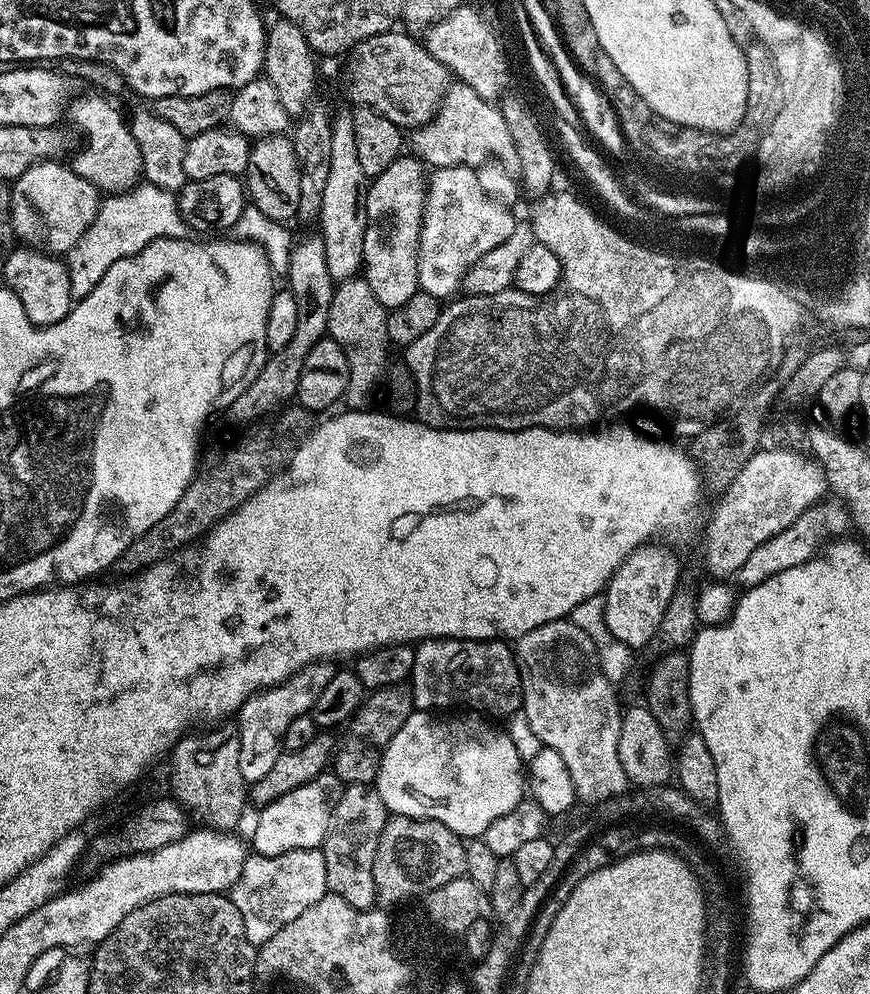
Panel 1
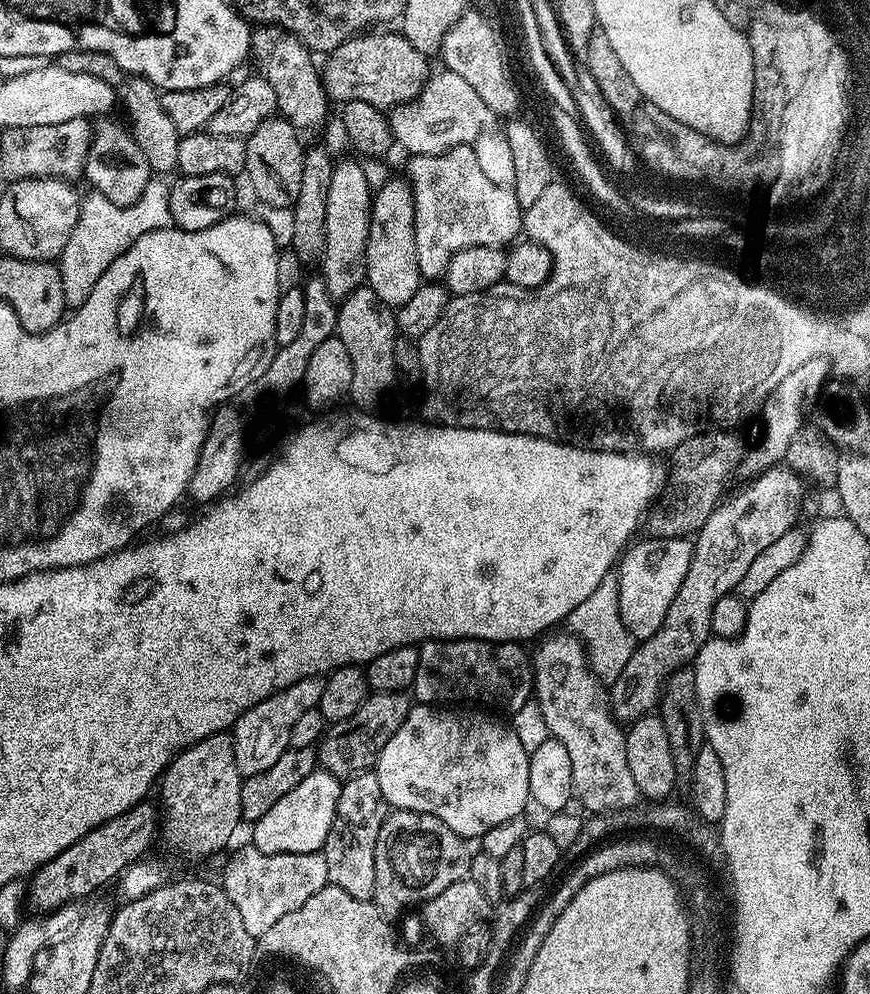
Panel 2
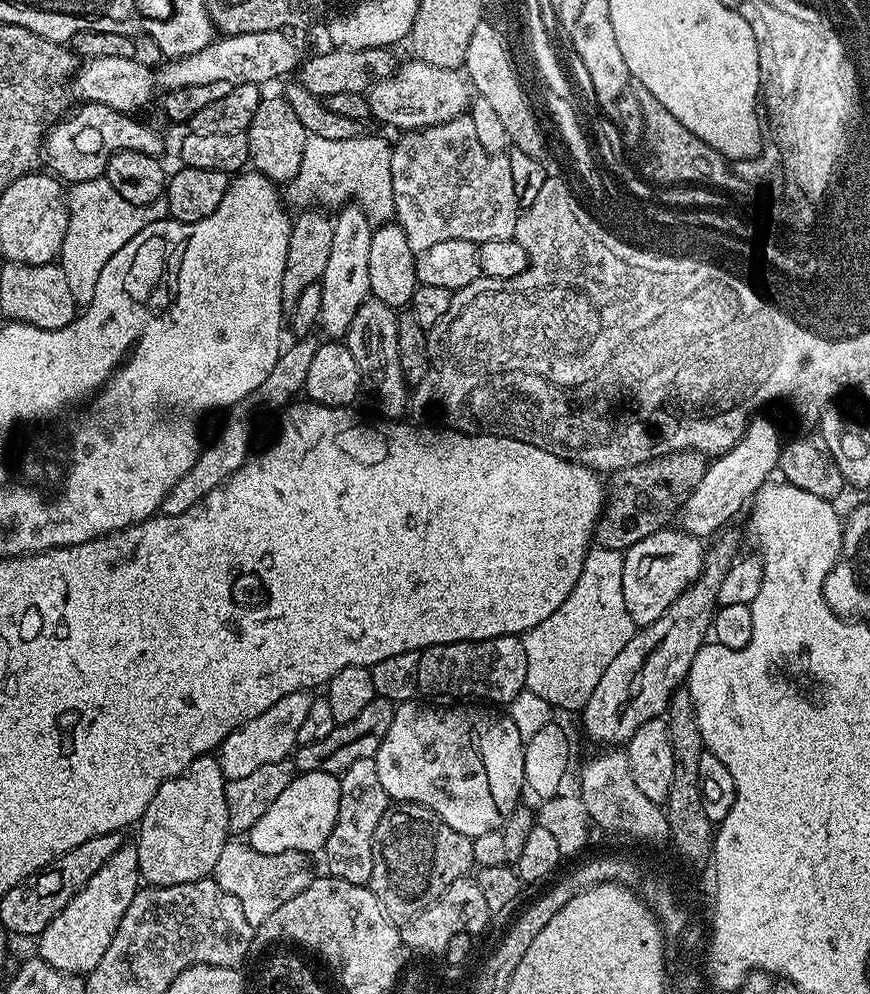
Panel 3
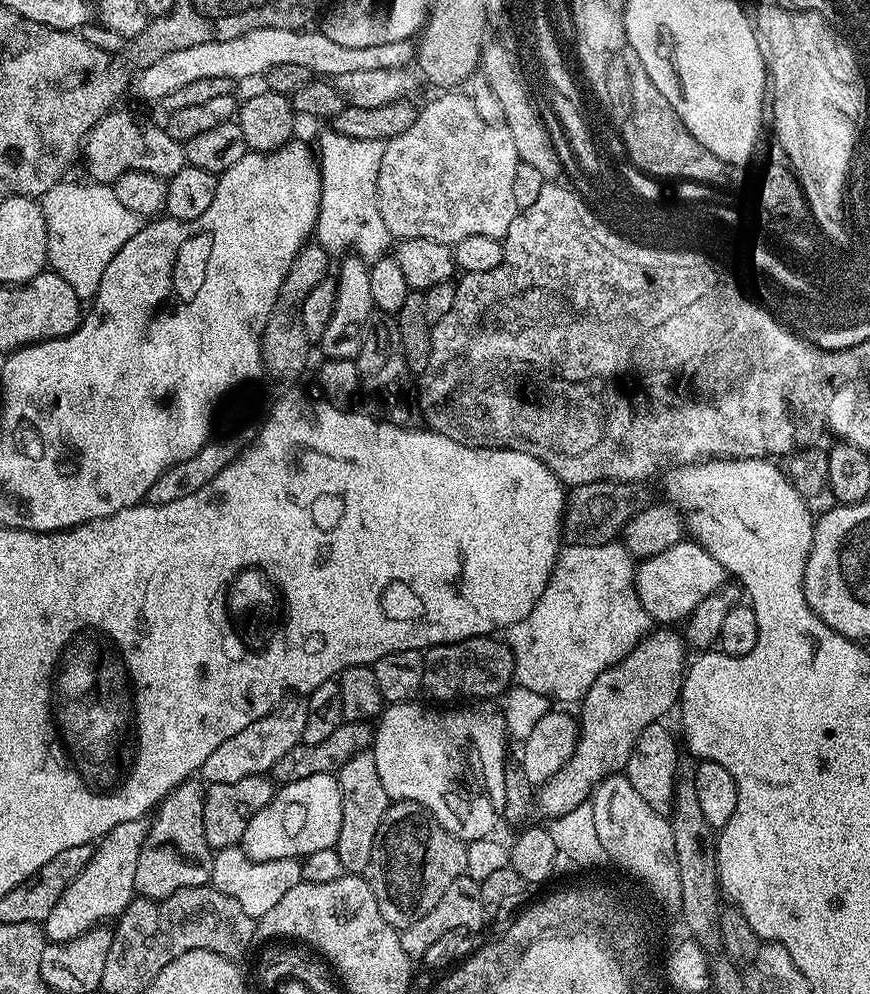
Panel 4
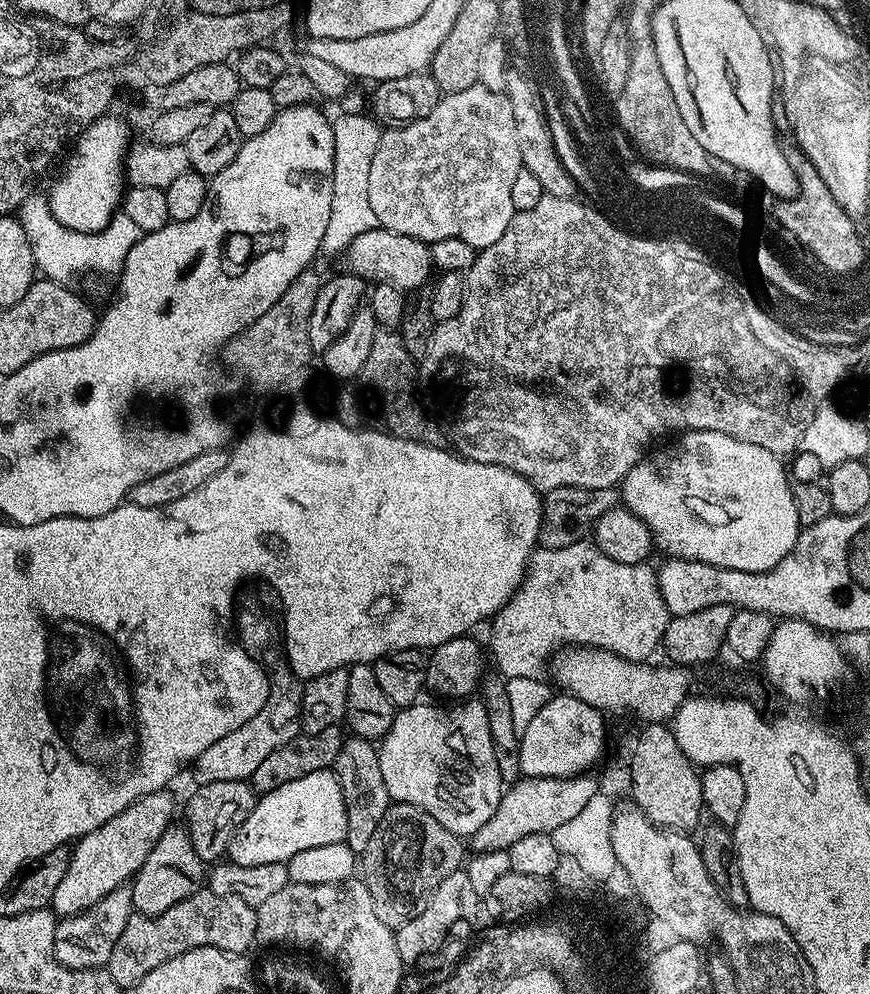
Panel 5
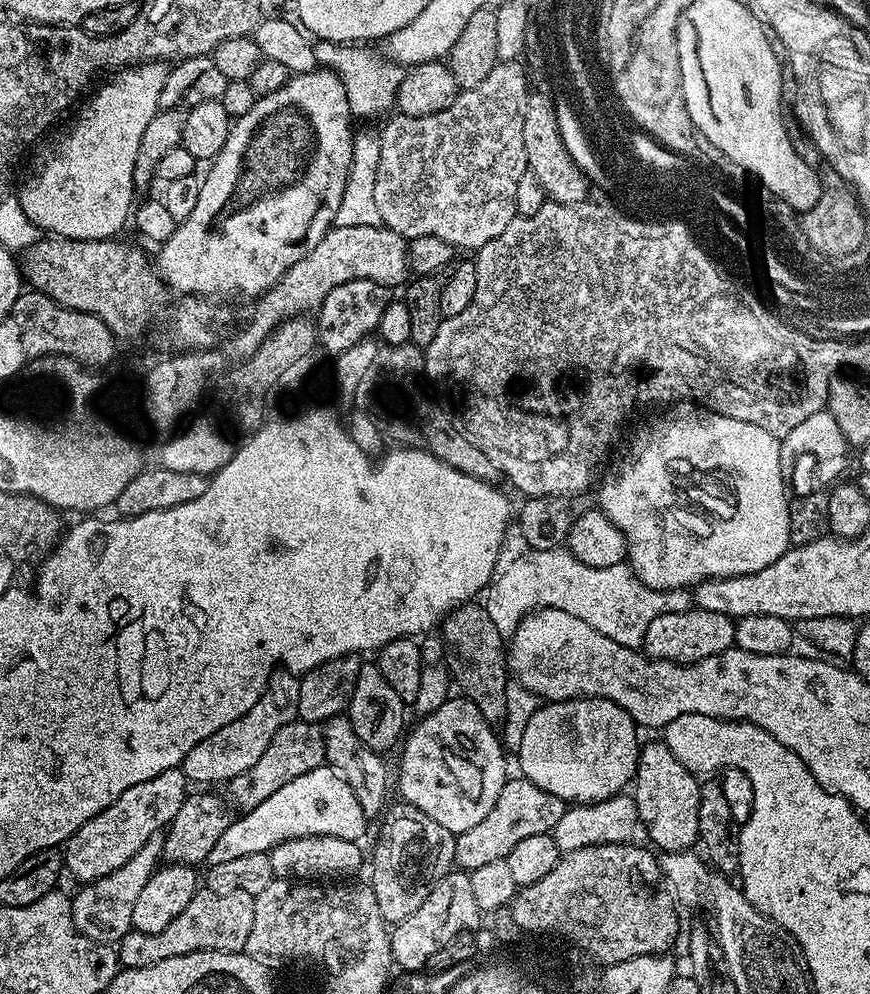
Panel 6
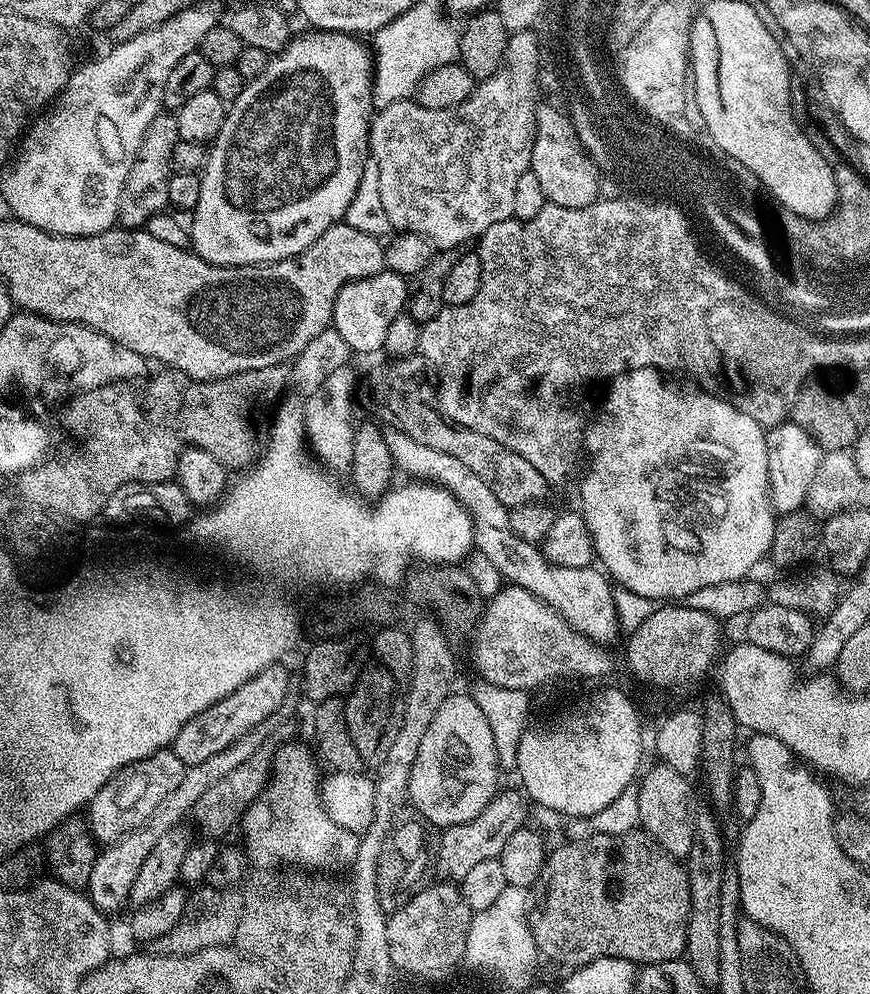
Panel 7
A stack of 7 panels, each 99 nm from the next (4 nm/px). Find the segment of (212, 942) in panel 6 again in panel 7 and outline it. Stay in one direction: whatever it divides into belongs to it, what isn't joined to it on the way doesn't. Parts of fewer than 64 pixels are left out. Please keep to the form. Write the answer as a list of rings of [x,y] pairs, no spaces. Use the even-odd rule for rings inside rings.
[[[197,887],[189,895],[186,910],[182,910],[182,918],[178,918],[176,925],[171,930],[166,930],[162,938],[151,941],[151,951],[161,956],[189,956],[198,954],[198,950],[210,950],[231,945],[236,938],[238,922],[242,922],[243,909],[243,895],[231,887]]]

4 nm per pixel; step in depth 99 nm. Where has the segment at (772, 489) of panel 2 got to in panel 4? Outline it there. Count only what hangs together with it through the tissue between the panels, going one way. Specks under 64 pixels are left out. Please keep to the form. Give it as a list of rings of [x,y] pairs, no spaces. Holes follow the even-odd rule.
[[[660,626],[649,631],[634,650],[626,654],[626,658],[594,678],[594,686],[590,686],[578,704],[580,737],[570,762],[545,784],[539,785],[535,793],[534,804],[542,815],[555,818],[589,803],[593,790],[607,776],[627,769],[632,747],[638,742],[642,730],[663,721],[664,715],[677,707],[680,689],[684,687],[686,640],[676,630],[672,626]]]

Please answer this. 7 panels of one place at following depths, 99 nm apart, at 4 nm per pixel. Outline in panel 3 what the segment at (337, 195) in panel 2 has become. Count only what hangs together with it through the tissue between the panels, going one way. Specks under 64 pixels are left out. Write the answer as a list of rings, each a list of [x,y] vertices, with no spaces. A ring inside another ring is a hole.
[[[348,202],[337,216],[334,216],[334,243],[330,250],[330,259],[326,262],[324,277],[318,282],[322,290],[322,310],[318,321],[319,331],[324,331],[328,338],[347,337],[350,330],[350,322],[354,322],[354,314],[358,314],[358,306],[362,306],[370,299],[370,242],[374,225],[368,219],[368,215],[360,209],[359,204]]]

